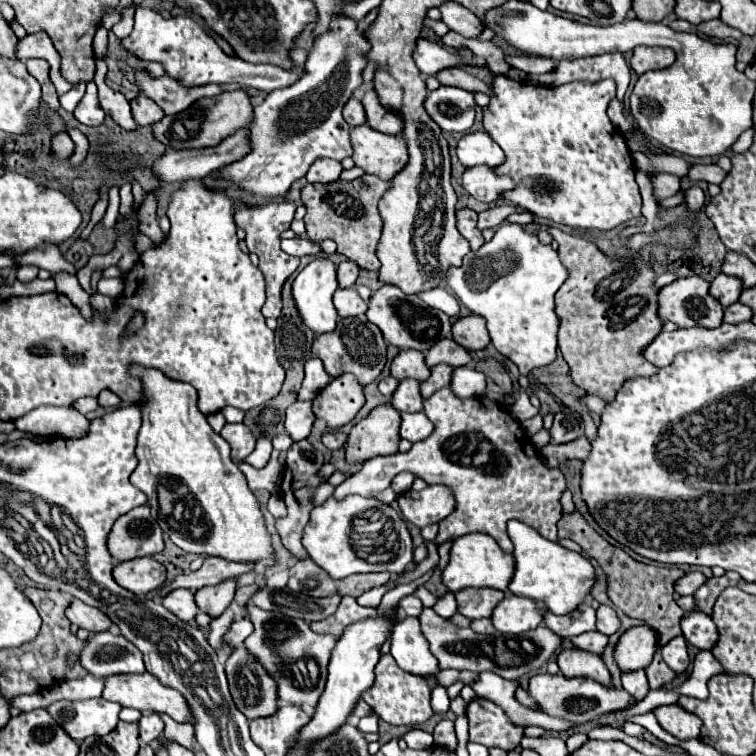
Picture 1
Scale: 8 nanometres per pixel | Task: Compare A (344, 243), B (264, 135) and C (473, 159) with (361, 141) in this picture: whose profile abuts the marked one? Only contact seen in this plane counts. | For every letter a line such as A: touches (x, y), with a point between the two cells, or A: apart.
A: touches (377, 176)
B: touches (350, 142)
C: apart

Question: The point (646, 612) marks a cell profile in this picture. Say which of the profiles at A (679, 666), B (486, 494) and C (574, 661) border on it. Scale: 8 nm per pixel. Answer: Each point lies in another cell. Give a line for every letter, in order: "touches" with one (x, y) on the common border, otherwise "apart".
A: touches (670, 640)
B: touches (556, 525)
C: apart

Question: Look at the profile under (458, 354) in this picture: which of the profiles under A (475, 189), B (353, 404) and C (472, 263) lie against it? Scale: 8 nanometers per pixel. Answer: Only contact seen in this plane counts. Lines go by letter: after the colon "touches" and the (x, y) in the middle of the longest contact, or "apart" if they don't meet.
A: apart
B: apart
C: apart

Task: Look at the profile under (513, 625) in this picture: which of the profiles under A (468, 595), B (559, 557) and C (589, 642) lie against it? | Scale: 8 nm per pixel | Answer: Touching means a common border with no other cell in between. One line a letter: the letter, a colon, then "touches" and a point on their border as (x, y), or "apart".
A: touches (497, 604)
B: touches (523, 596)
C: apart

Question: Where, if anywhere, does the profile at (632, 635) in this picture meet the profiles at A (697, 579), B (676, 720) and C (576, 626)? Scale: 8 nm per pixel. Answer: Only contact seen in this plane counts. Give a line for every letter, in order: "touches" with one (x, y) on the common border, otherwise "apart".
A: apart
B: apart
C: apart

